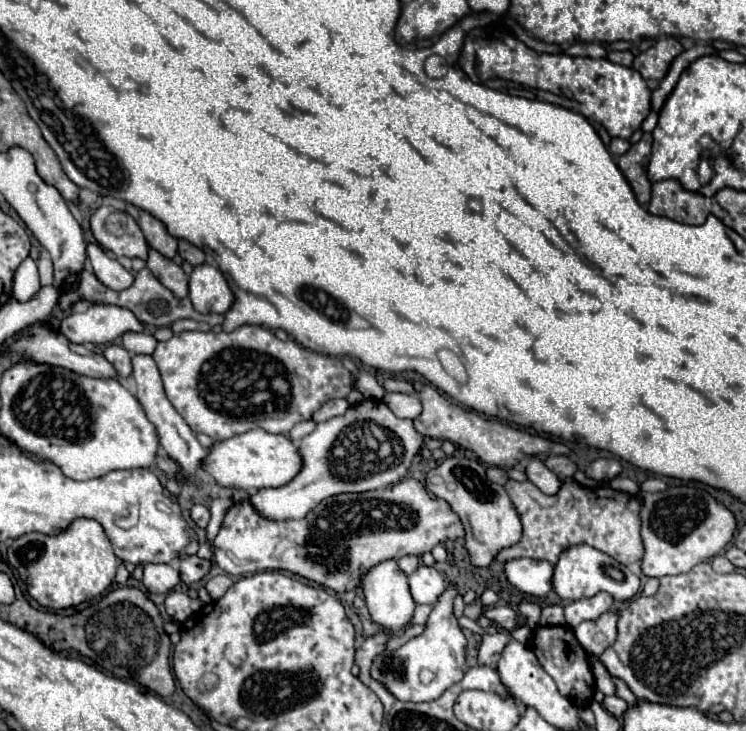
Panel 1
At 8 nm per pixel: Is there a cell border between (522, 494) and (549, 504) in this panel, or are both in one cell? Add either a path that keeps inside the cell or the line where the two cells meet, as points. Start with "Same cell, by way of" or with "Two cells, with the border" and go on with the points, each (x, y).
Same cell, by way of (527, 492)

